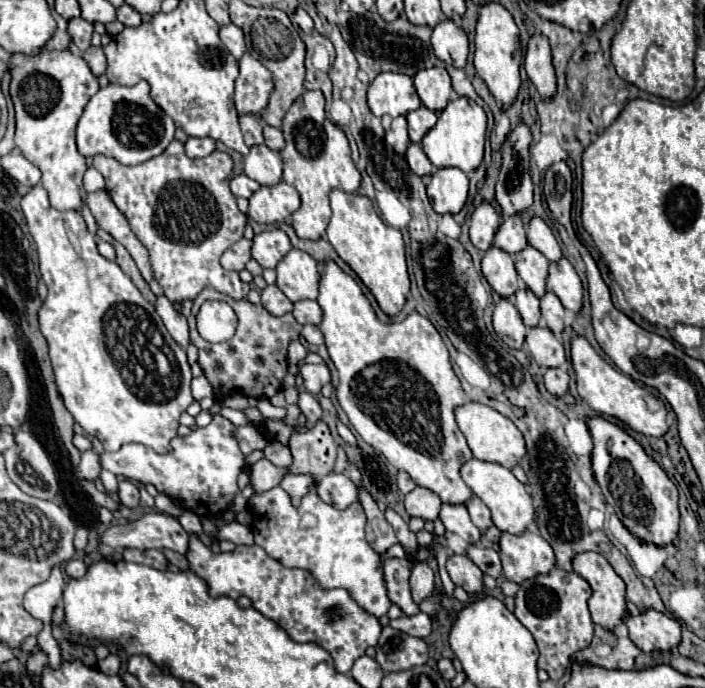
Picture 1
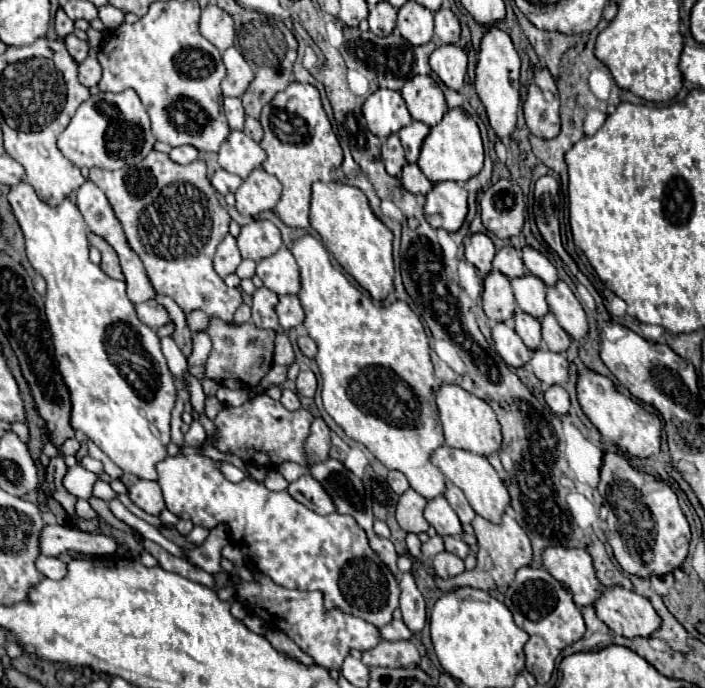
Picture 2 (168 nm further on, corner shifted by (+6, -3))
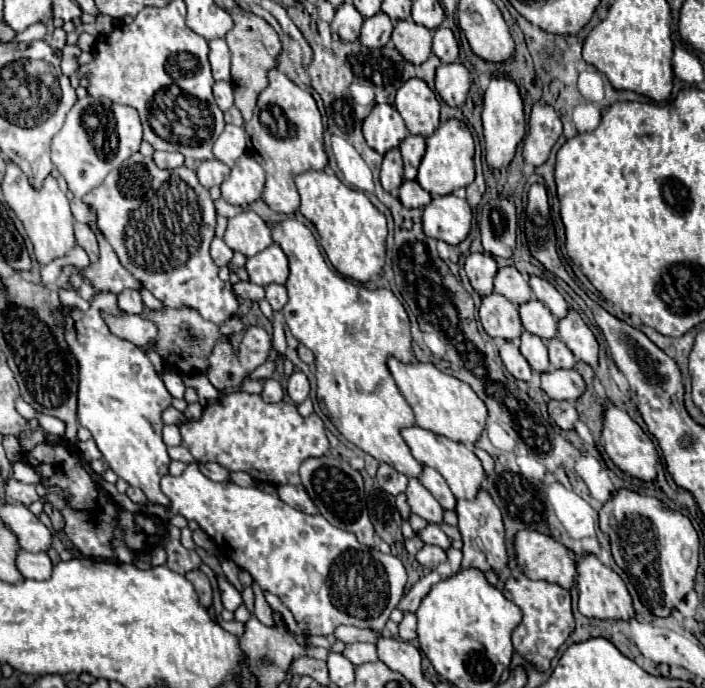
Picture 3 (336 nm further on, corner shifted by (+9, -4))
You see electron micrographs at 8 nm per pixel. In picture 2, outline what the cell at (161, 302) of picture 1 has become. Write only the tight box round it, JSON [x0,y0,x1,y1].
[135,299,171,329]

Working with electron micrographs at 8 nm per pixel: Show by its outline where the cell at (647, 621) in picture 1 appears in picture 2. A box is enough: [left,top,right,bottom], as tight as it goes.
[595,587,661,637]

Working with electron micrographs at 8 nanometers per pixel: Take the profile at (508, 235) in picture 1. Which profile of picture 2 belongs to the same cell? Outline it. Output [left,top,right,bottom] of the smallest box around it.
[493,245,525,277]

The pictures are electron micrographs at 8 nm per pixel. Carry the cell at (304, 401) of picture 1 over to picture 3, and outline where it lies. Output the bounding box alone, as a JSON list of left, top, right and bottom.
[260,378,284,402]

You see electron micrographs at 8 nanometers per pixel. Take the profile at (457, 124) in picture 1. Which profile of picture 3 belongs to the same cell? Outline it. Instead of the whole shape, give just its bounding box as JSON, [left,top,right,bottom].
[416,120,474,196]

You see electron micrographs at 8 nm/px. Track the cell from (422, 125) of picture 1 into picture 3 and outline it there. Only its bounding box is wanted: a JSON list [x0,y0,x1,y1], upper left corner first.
[400,136,426,180]

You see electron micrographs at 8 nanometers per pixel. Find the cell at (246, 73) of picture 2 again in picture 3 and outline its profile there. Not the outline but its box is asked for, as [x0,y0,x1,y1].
[208,38,230,80]

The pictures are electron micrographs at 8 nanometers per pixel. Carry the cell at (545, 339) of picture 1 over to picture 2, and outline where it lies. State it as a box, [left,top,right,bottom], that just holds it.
[529,347,567,385]

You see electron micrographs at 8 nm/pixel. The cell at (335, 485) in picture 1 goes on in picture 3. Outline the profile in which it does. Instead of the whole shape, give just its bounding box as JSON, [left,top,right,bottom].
[278,484,316,514]

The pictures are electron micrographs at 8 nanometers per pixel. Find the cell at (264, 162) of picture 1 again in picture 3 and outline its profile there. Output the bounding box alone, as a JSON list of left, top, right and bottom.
[214,124,246,166]

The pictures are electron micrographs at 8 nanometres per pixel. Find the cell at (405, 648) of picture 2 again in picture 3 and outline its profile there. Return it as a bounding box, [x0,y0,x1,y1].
[342,642,378,666]

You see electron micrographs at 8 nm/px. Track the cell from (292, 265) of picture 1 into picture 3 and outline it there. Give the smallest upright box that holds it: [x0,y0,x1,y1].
[246,244,288,286]

